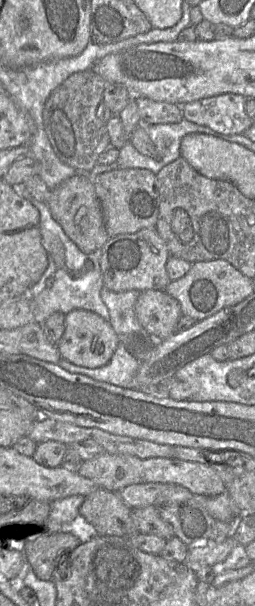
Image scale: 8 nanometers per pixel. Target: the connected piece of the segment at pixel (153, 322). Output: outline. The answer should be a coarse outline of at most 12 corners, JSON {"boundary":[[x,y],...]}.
{"boundary":[[165,290],[140,293],[135,314],[157,341],[174,334],[183,316]]}

